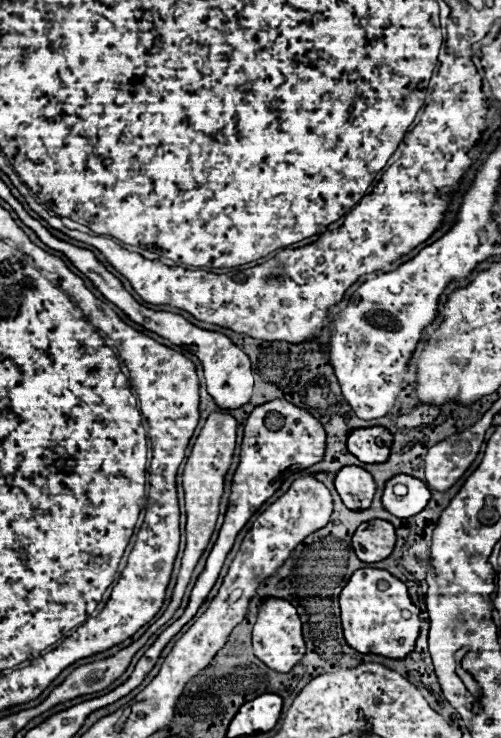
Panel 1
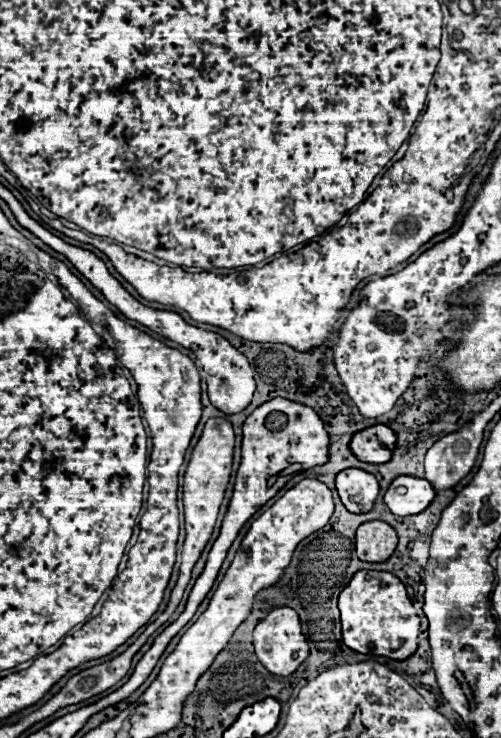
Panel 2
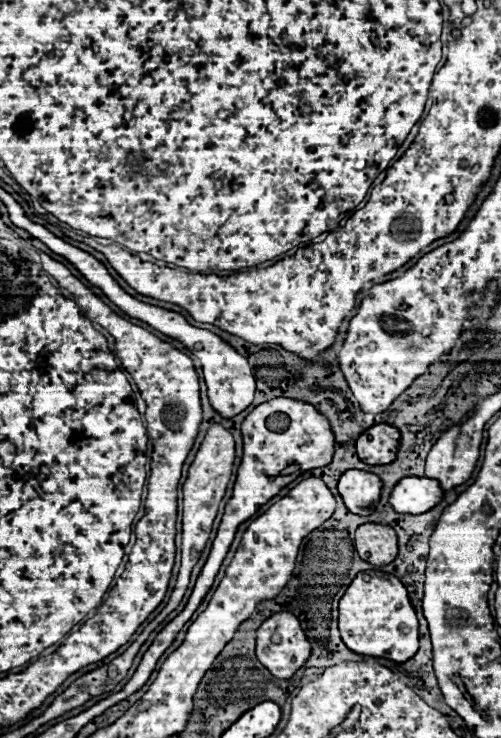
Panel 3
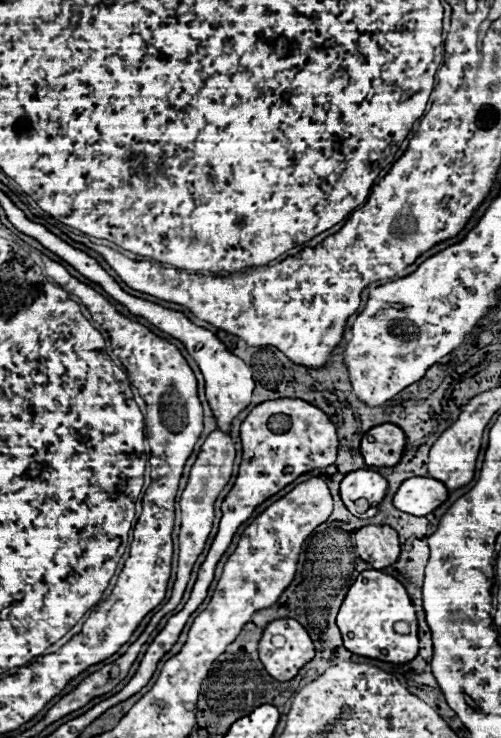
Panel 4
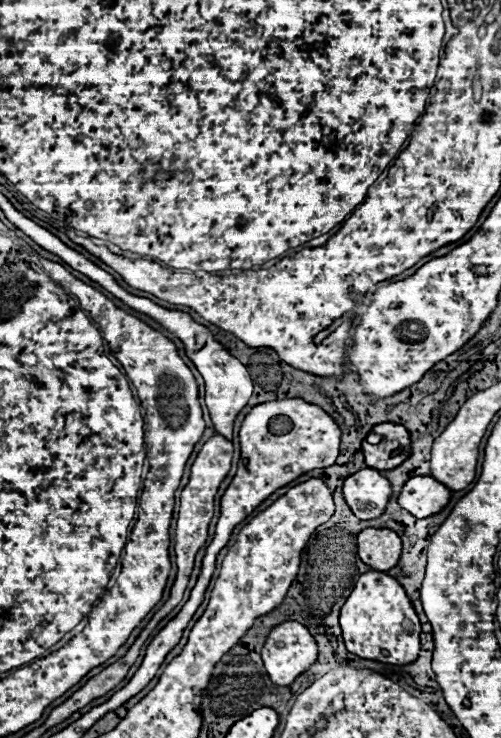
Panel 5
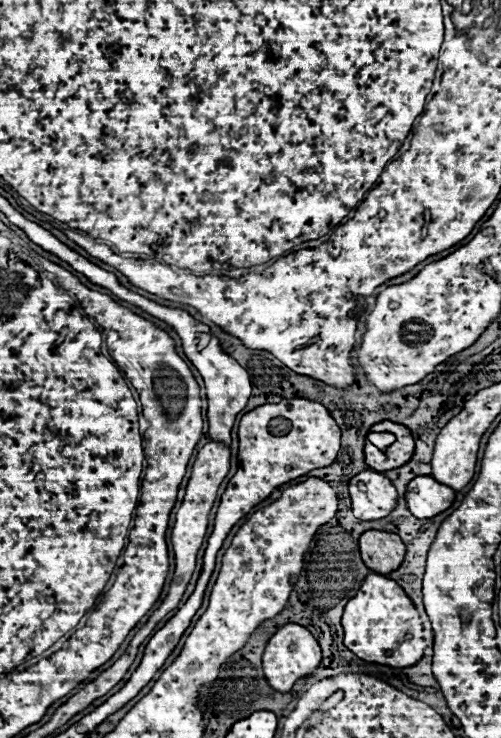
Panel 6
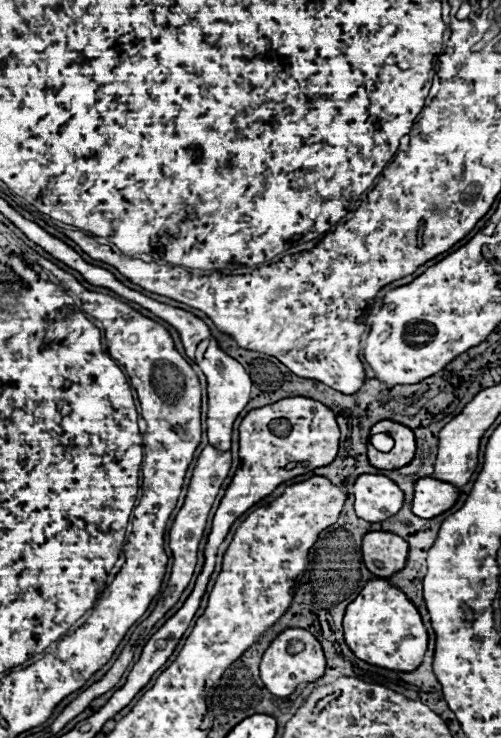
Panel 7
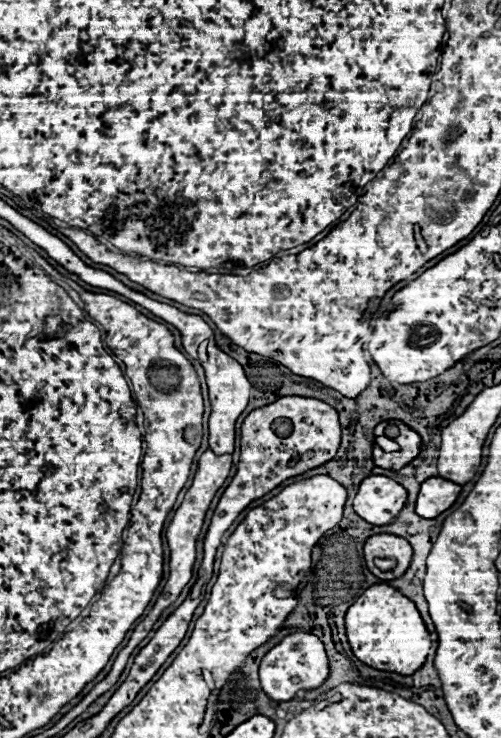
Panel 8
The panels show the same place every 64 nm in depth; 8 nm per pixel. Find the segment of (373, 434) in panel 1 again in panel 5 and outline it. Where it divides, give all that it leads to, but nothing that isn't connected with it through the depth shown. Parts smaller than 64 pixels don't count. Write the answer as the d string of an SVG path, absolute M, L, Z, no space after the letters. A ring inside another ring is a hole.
M384 422L374 426L372 432L382 434L384 440L380 444L368 444L368 442L362 444L368 468L392 470L410 456L410 434L402 424Z

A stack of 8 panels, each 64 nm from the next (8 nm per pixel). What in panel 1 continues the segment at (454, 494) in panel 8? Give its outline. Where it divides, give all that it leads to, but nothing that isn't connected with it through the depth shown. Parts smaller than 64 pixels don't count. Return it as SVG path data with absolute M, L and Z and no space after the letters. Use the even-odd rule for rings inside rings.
M398 474L386 482L386 488L382 494L382 504L390 514L394 514L398 518L410 518L426 508L430 496L432 496L432 492L426 482L422 482L414 476L408 476L408 474ZM398 484L406 486L404 496L394 494L394 486L398 486Z

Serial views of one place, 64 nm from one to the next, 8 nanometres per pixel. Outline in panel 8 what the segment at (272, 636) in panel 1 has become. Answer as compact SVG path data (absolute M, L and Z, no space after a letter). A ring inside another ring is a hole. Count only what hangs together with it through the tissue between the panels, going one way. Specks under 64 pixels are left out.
M296 632L296 634L288 634L278 646L274 646L260 664L260 682L262 682L262 690L266 692L266 696L274 702L288 702L292 700L300 690L314 690L320 688L326 678L330 664L328 664L328 656L324 650L324 644L308 632Z

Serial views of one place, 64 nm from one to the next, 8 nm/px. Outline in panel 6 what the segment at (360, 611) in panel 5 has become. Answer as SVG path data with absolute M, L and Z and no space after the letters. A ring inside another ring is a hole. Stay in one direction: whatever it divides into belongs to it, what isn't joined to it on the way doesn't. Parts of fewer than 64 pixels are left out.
M370 574L362 582L358 594L346 604L344 616L344 644L362 660L386 666L414 666L424 654L424 628L412 600L390 578Z

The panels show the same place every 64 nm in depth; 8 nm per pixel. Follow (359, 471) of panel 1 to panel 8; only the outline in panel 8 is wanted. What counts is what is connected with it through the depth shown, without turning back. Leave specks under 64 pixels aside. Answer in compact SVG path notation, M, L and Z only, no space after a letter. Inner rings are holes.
M368 476L358 488L354 510L366 522L386 526L388 522L394 522L394 518L400 514L406 498L408 494L398 482L386 476Z

